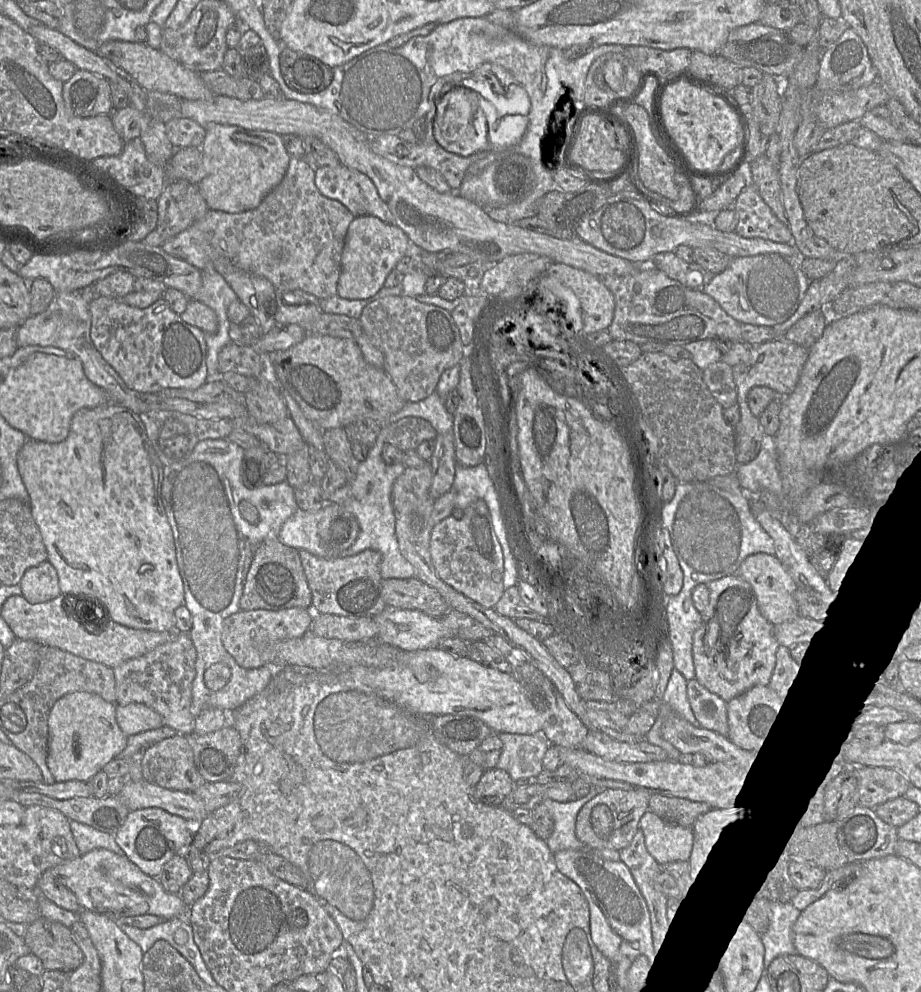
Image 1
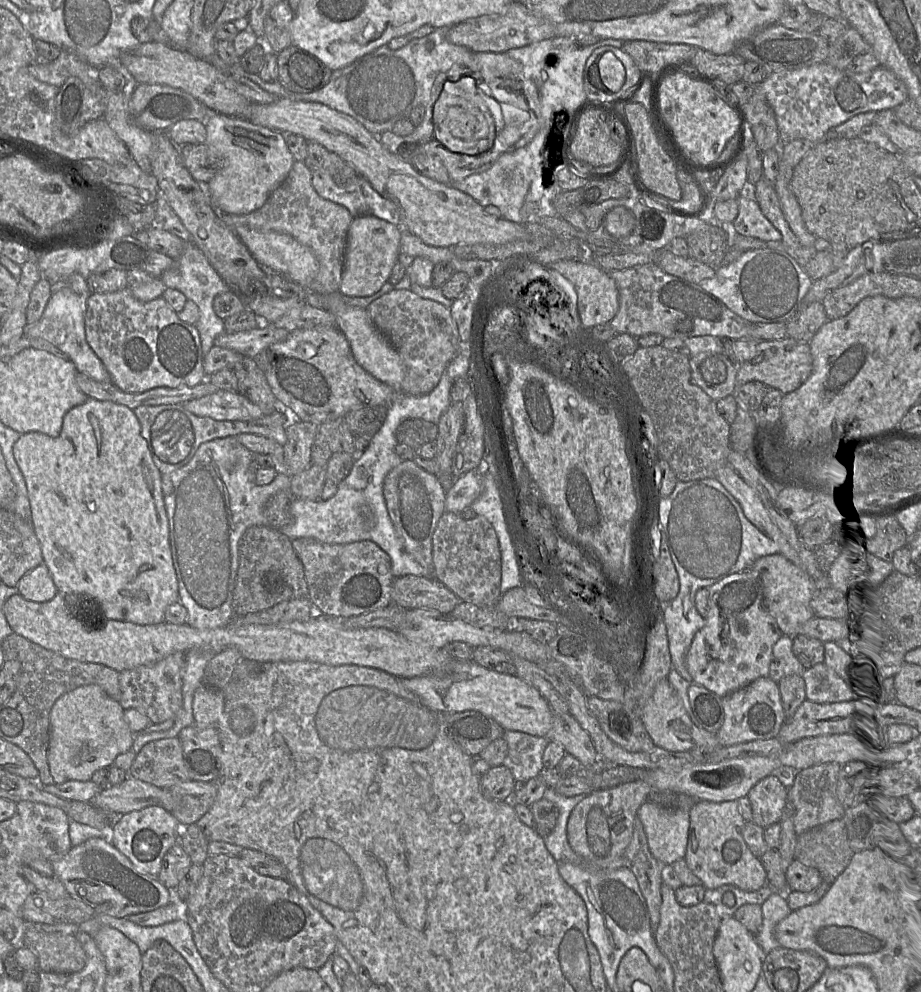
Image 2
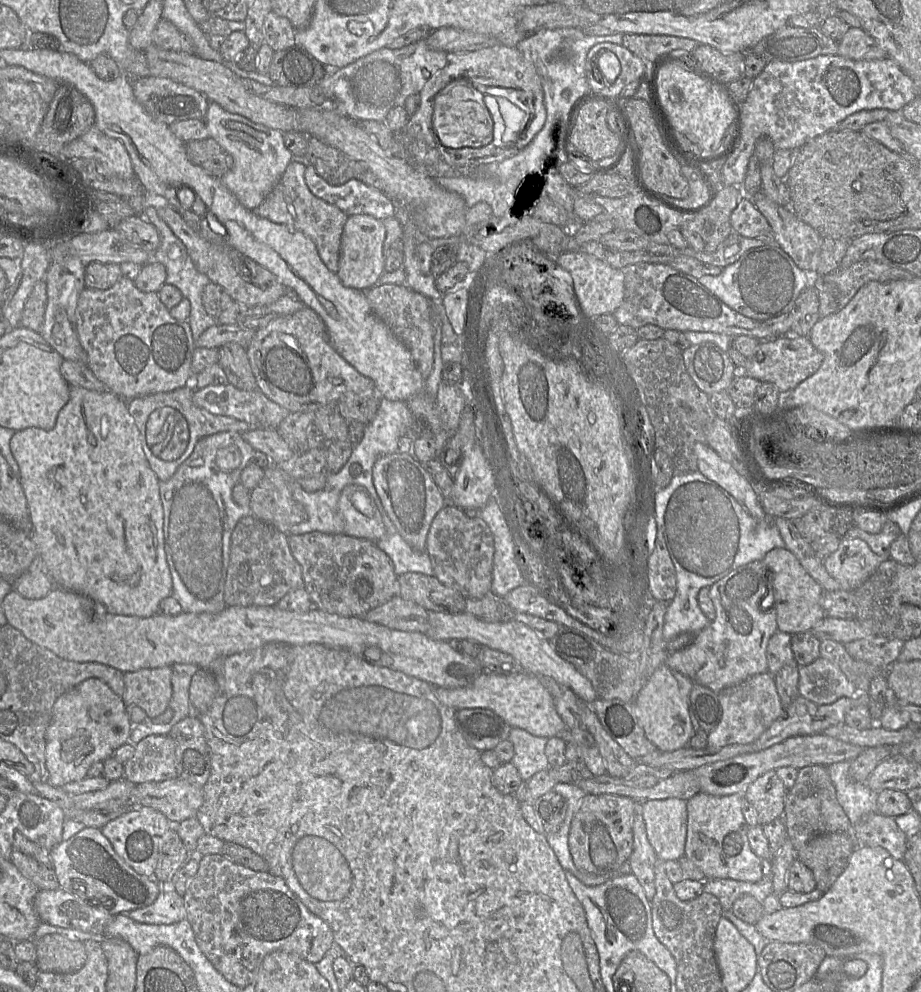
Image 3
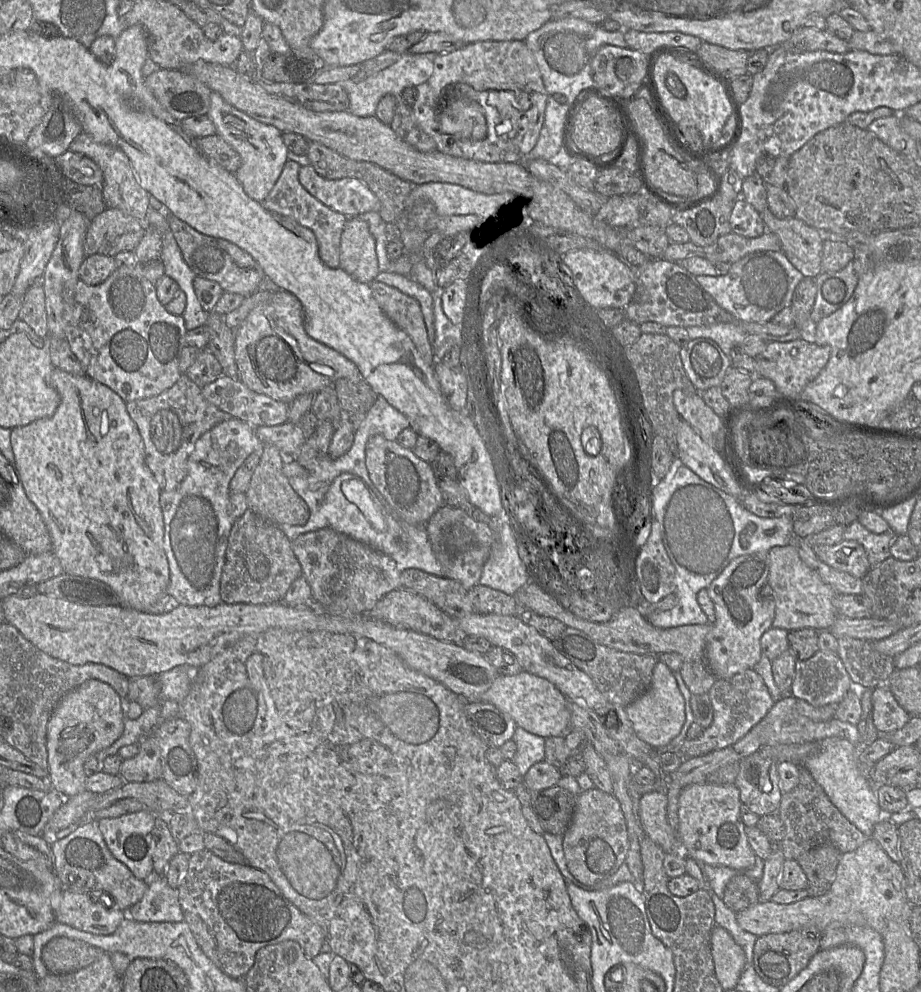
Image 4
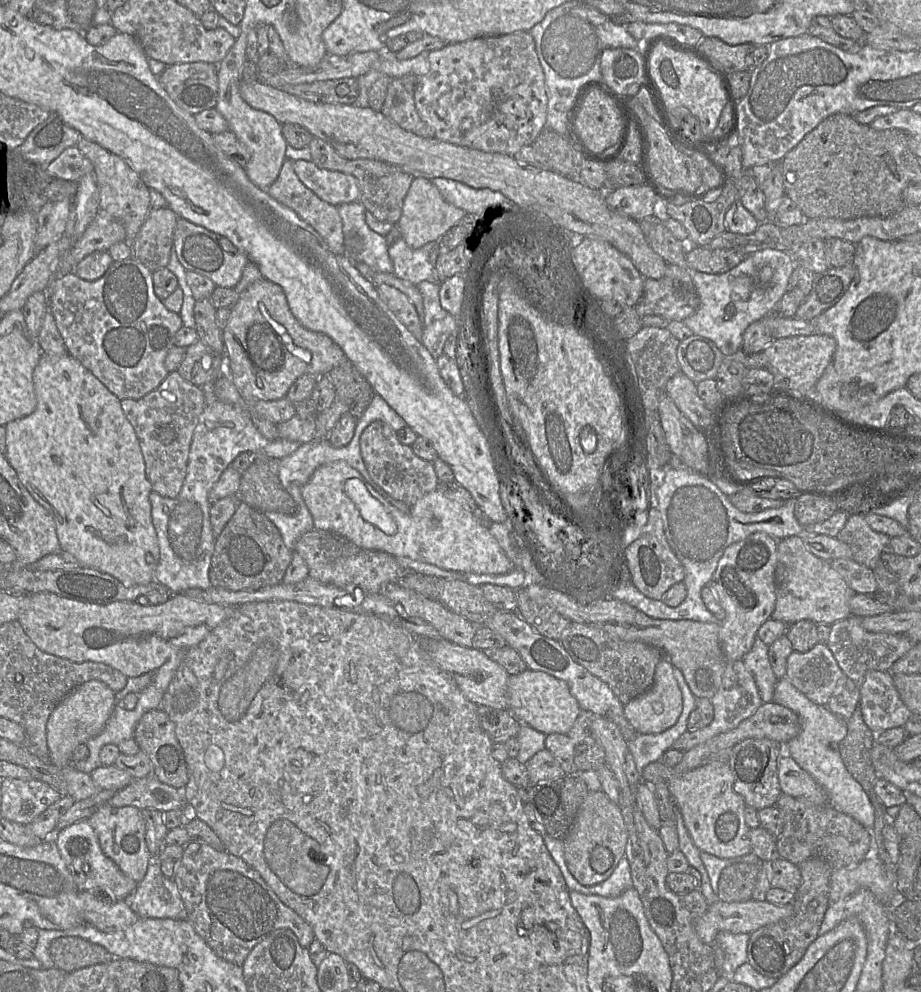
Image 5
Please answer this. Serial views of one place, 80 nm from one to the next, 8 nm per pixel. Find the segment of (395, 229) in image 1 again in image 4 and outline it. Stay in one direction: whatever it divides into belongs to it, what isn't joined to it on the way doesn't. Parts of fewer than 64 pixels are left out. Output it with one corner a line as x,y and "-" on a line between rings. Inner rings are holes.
348,218
341,236
339,267
355,280
369,284
380,273
375,247
369,224

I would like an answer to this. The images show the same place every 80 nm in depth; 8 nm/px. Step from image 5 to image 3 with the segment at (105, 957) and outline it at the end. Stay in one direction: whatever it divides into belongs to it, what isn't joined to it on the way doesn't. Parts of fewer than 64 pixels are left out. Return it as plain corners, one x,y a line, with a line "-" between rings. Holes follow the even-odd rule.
47,934
33,939
39,971
59,974
76,973
87,962
83,941
71,940
60,934

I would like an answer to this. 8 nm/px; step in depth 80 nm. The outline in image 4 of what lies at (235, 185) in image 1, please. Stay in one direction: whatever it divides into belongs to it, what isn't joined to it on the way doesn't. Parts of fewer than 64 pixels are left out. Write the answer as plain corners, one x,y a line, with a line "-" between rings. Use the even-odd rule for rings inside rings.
212,92
207,115
212,120
217,135
227,142
241,157
241,166
234,173
245,193
262,202
277,182
289,149
283,141
283,133
276,127
261,123
228,104
219,93

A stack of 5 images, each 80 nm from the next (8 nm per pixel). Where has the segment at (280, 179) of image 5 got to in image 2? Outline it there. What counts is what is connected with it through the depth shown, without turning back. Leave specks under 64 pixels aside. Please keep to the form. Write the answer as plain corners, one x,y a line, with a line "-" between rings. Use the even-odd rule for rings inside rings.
295,160
286,179
269,195
265,203
247,214
220,213
223,223
234,229
247,227
257,231
274,231
292,236
312,250
319,263
309,292
329,294
339,290
351,213
342,205
320,197
312,186
312,169
304,161

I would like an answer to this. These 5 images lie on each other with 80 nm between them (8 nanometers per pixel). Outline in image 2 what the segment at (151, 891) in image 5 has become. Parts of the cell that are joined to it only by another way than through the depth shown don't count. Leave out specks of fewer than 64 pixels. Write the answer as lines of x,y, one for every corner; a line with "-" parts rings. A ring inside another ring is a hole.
168,889
170,903
153,911
132,914
126,917
131,922
143,926
152,927
168,922
184,920
187,922
187,905
177,894
175,889

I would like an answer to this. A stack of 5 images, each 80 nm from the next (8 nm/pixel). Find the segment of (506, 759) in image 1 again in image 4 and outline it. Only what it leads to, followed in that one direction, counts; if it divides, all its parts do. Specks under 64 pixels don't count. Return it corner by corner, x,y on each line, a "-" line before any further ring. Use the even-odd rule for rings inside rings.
517,726
511,739
517,746
516,754
512,761
517,765
523,776
533,764
545,760
546,738
532,734

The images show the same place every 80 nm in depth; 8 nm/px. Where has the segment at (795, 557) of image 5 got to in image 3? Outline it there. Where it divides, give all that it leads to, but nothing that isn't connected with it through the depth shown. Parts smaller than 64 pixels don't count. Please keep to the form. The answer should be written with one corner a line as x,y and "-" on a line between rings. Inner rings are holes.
774,548
762,559
766,567
768,598
774,598
777,628
790,635
810,631
819,621
826,617
821,606
824,590
806,572
798,559
786,548

